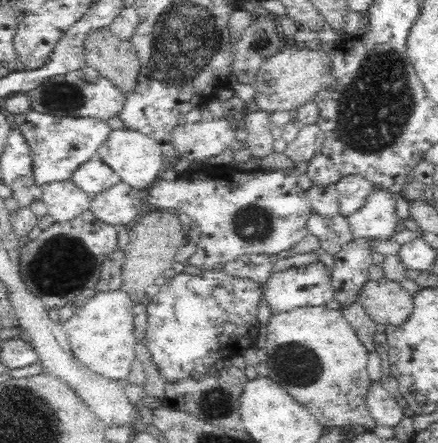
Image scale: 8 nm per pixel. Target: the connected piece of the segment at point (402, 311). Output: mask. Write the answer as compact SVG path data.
M380 279L365 283L359 293L360 304L378 324L398 327L410 317L414 298L398 281Z

